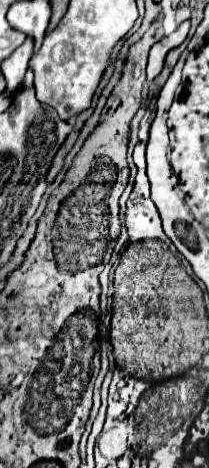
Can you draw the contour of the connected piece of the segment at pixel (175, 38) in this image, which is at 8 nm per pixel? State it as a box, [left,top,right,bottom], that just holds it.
[146,20,190,82]

